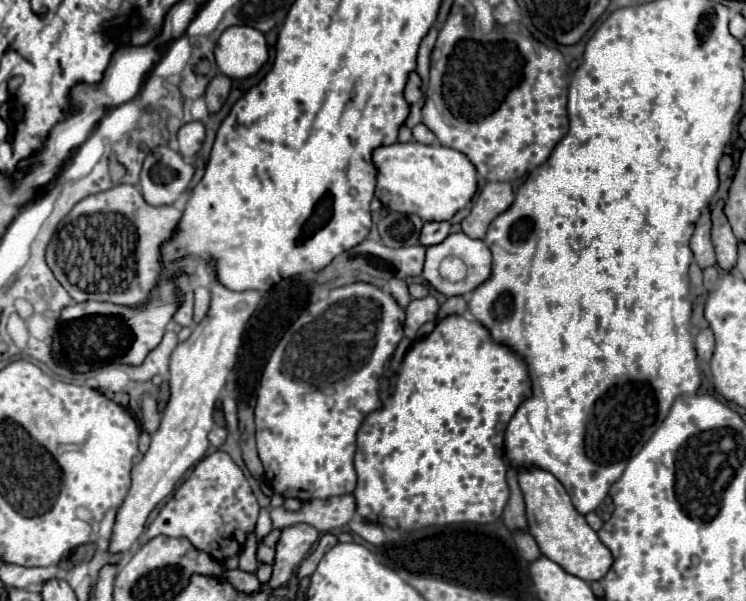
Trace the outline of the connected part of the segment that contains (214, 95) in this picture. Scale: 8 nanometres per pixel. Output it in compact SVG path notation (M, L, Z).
M219 73L219 75L215 75L209 81L207 93L205 93L205 101L207 101L209 113L217 113L223 107L229 91L231 91L231 79L229 77L225 77L225 75Z

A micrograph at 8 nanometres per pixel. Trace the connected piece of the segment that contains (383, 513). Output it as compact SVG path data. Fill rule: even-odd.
M449 315L435 323L435 329L427 335L417 339L401 363L401 373L397 377L397 385L393 395L373 413L369 413L357 433L357 453L355 453L355 471L357 471L357 487L353 491L357 503L357 515L373 525L385 525L399 531L417 531L429 525L453 525L453 523L493 523L501 517L503 507L509 499L509 485L507 485L507 463L503 459L503 435L507 423L511 421L513 413L519 409L521 401L529 399L531 393L531 379L525 365L525 359L519 357L513 349L503 343L497 343L489 329L479 321L469 321L463 315Z

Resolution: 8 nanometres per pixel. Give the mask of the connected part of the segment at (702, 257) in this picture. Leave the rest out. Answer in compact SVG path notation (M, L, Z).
M705 209L695 225L695 233L691 237L691 251L701 269L715 265L715 251L711 243L711 213Z

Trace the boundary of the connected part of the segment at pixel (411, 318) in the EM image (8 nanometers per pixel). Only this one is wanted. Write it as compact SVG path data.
M427 295L423 299L413 299L407 309L407 321L405 321L405 337L415 339L417 331L423 323L427 321L435 321L437 313L439 313L439 303L433 295Z

